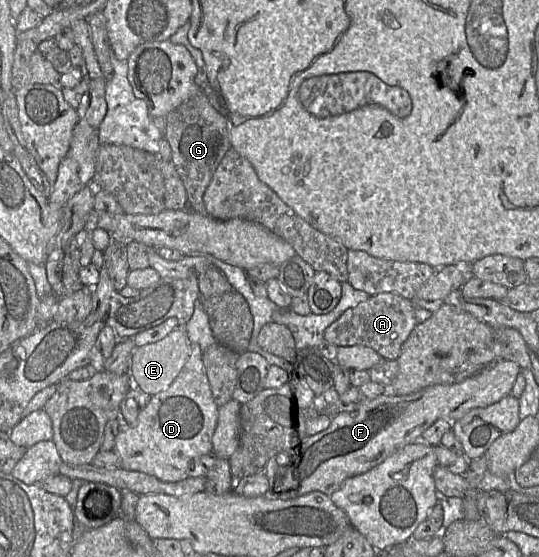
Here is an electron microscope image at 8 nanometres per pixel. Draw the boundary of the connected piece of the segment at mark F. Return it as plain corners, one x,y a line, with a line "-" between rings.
497,359
481,372
460,383
430,385
407,395
381,394
374,399
363,399
355,410
341,412
332,417
331,424
325,431
308,436
296,447
271,457
262,470
268,479
268,490
264,497
269,500
286,500
314,491
331,495
340,489
346,479
368,472
395,452
420,441
424,431
436,421
457,421
474,408
490,406
510,395
520,373
521,368
517,363

